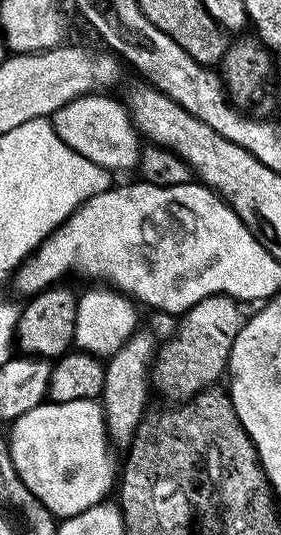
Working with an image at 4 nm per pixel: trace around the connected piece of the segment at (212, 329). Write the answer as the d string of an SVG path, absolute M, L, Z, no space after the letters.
M209 296L208 298L204 298L200 302L196 302L193 306L190 307L190 309L181 317L180 323L175 327L174 333L172 336L169 337L157 349L156 352L156 359L153 361L152 364L152 384L153 387L156 389L156 387L159 388L160 391L163 392L164 395L167 396L168 399L167 401L170 402L185 402L189 399L191 399L194 395L196 395L197 392L203 392L205 388L217 385L219 383L218 380L227 375L228 372L228 365L230 362L230 355L232 354L232 346L236 342L236 338L240 334L240 330L242 329L242 325L244 323L244 315L242 316L242 312L240 309L240 304L239 301L233 300L230 296Z

